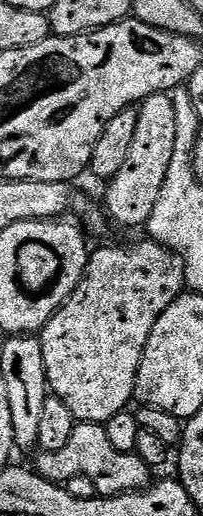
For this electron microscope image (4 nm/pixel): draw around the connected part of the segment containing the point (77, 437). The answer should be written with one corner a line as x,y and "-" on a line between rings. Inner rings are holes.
77,422
71,432
71,440
59,452
38,453
35,469
49,482
66,484
73,477
85,475
94,484
96,493
102,498
113,498
116,494
133,494
150,485
151,467
137,455
111,448
104,425
95,422

